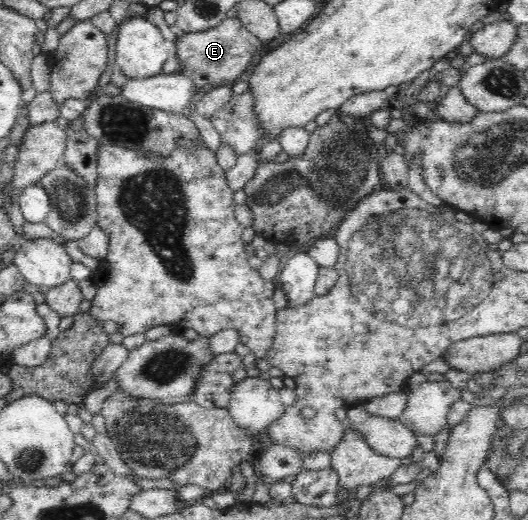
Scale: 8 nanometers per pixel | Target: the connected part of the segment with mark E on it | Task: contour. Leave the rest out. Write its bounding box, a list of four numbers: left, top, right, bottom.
[172,16,260,89]

